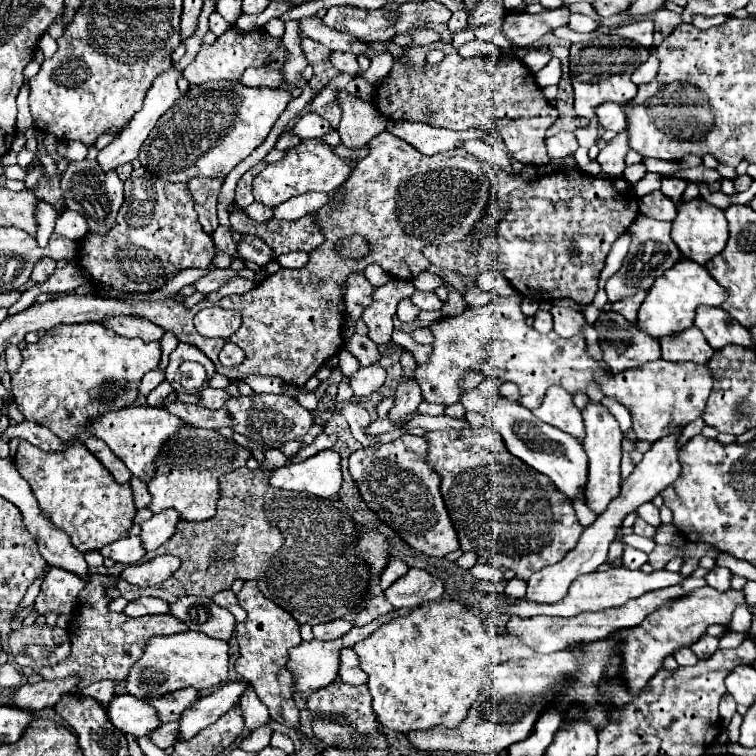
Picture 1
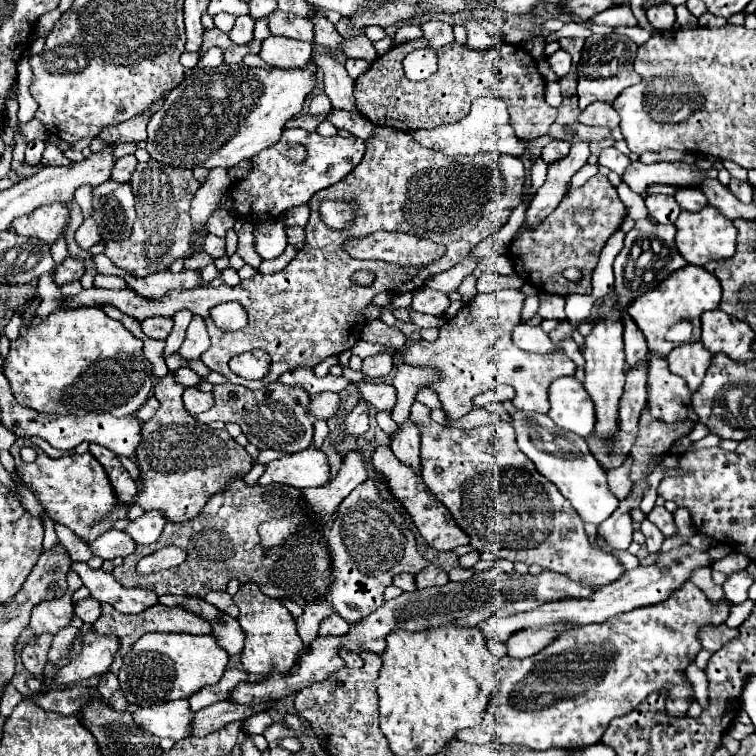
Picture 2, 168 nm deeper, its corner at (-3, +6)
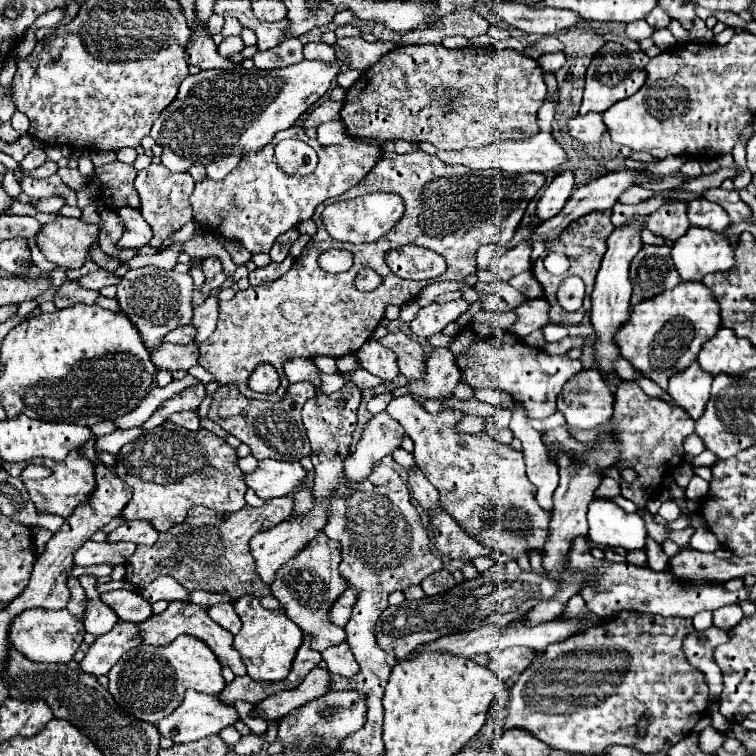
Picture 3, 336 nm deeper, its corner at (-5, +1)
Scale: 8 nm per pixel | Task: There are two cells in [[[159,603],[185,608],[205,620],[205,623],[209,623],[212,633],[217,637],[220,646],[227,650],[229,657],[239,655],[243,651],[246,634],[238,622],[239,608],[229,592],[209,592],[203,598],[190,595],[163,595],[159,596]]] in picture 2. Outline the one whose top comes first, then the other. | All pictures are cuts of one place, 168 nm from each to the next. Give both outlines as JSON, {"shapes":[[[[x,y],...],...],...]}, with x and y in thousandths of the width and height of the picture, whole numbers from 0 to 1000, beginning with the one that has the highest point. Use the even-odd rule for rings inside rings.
{"shapes":[[[[283,782],[276,783],[269,790],[274,798],[282,799],[282,803],[291,804],[295,810],[299,810],[307,817],[315,817],[317,808],[313,800],[306,790],[306,786],[299,782]]],[[[216,787],[210,788],[210,798],[251,807],[263,817],[278,825],[278,831],[291,854],[303,864],[303,869],[316,866],[321,861],[324,849],[324,835],[315,817],[307,817],[291,804],[282,803],[267,790],[251,787]]]]}

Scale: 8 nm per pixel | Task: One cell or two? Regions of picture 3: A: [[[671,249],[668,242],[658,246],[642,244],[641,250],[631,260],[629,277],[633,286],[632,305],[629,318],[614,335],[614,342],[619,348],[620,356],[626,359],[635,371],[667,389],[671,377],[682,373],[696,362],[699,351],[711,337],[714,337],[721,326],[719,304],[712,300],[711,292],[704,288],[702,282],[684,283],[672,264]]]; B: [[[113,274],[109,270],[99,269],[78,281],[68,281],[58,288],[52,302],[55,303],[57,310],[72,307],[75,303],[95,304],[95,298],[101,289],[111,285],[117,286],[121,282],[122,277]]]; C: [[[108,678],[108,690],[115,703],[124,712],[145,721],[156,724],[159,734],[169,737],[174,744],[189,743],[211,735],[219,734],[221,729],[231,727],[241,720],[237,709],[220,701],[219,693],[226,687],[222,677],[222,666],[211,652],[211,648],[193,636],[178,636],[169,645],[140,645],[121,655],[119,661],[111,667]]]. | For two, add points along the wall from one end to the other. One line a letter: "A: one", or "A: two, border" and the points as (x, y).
A: two, border (680, 282), (672, 288), (640, 300), (633, 305)
B: two, border (77, 281), (83, 287), (98, 292)
C: two, border (217, 696), (188, 688), (183, 693), (180, 703), (156, 724)

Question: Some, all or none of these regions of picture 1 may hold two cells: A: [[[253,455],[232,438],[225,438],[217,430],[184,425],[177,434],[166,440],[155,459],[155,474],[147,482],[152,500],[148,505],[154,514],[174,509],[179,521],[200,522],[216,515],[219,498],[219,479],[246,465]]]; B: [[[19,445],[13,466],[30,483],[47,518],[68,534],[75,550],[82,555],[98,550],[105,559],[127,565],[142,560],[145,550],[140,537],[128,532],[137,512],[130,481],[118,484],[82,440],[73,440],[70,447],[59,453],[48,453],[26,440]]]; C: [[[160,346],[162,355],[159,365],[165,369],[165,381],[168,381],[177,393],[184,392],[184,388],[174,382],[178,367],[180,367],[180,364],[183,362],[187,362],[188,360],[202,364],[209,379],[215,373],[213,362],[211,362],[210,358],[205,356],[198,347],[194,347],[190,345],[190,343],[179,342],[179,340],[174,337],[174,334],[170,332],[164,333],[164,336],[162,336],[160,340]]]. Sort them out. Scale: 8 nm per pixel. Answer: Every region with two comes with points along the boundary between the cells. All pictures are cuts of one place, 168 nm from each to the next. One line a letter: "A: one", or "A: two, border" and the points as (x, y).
A: one
B: two, border (129, 535), (106, 543), (98, 550)
C: two, border (179, 342), (169, 354), (164, 368)

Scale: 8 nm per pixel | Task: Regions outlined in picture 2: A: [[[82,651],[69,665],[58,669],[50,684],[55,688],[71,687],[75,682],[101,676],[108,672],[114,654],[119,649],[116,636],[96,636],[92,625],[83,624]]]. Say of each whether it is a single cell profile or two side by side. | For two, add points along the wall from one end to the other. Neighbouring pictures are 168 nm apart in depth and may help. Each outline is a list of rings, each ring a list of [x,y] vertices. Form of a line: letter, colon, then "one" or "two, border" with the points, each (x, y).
A: one

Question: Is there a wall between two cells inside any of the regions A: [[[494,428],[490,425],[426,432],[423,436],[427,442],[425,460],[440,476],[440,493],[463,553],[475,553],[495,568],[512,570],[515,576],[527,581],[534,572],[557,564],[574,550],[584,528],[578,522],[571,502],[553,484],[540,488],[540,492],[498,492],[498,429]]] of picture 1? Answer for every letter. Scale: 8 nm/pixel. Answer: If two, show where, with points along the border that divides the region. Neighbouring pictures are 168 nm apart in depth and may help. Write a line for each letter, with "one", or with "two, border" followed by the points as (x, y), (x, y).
A: one

